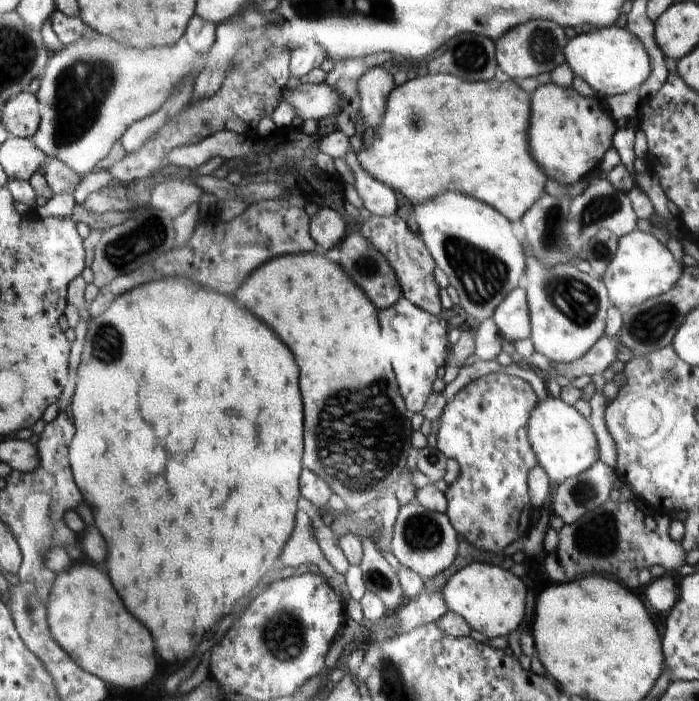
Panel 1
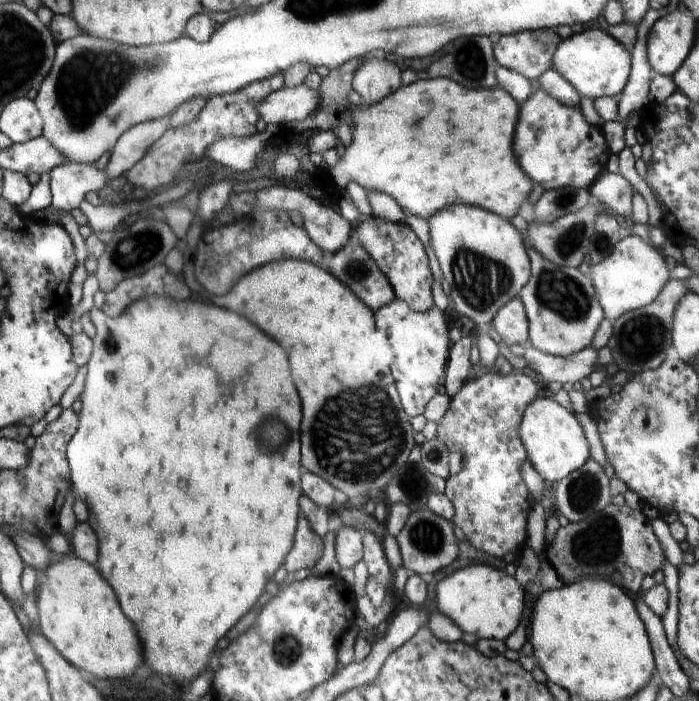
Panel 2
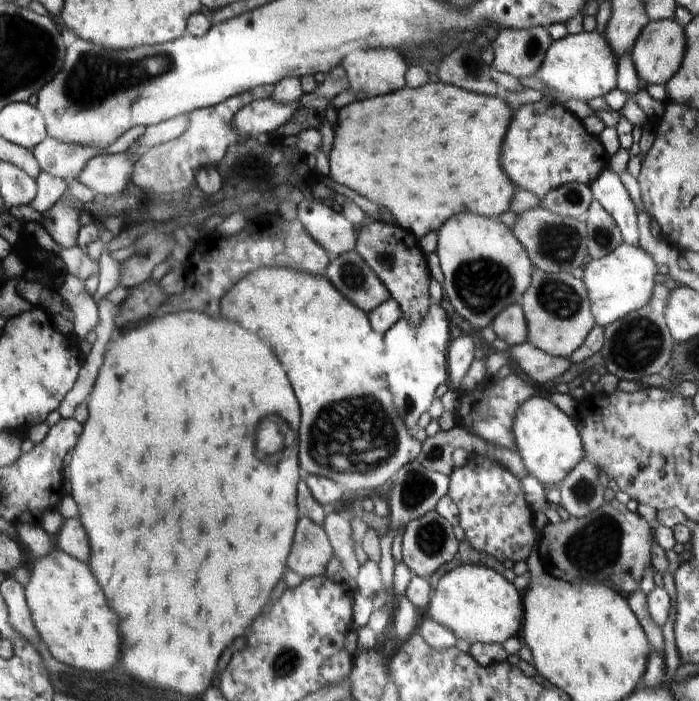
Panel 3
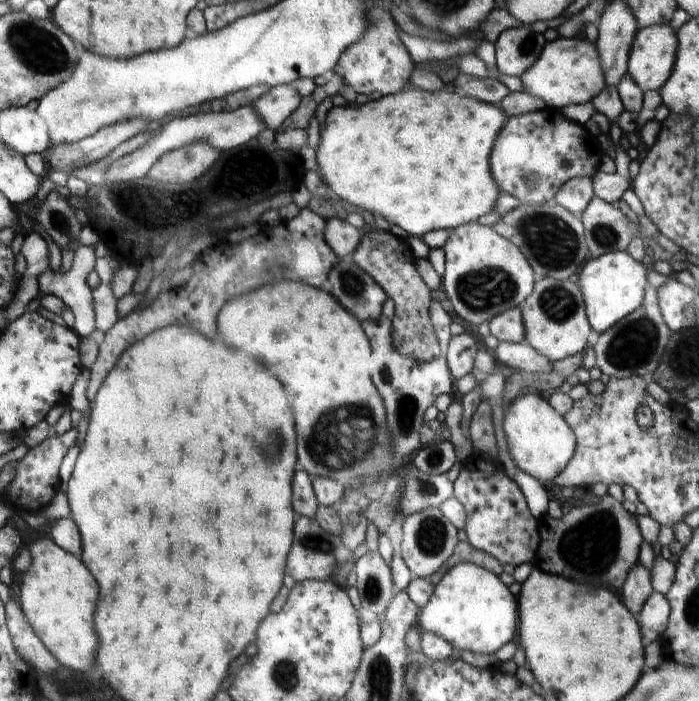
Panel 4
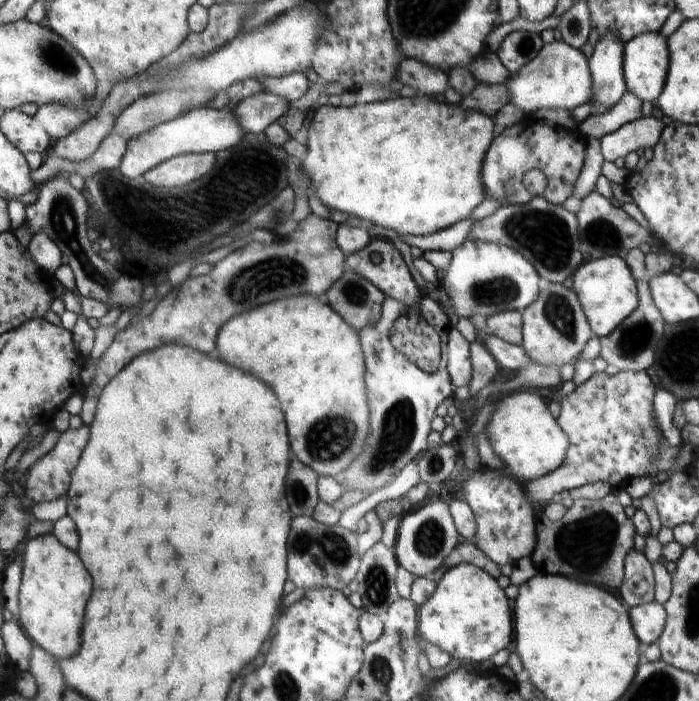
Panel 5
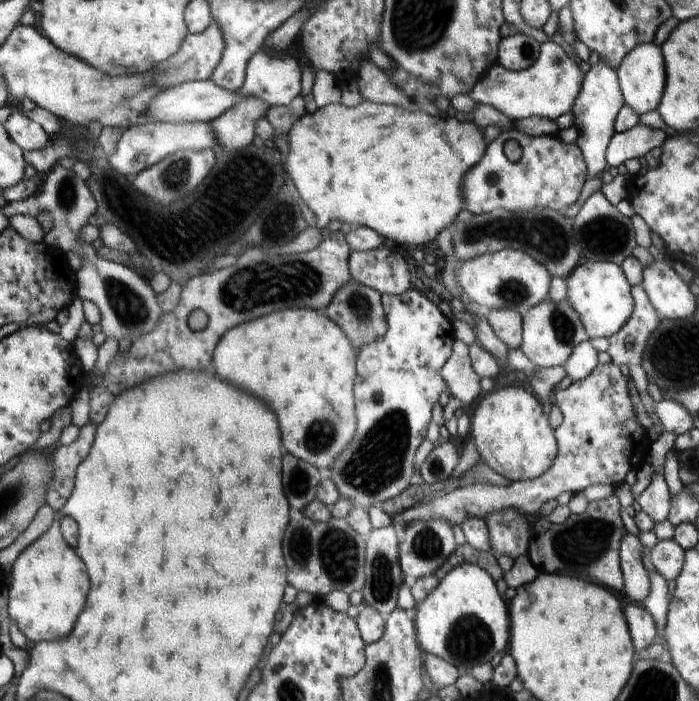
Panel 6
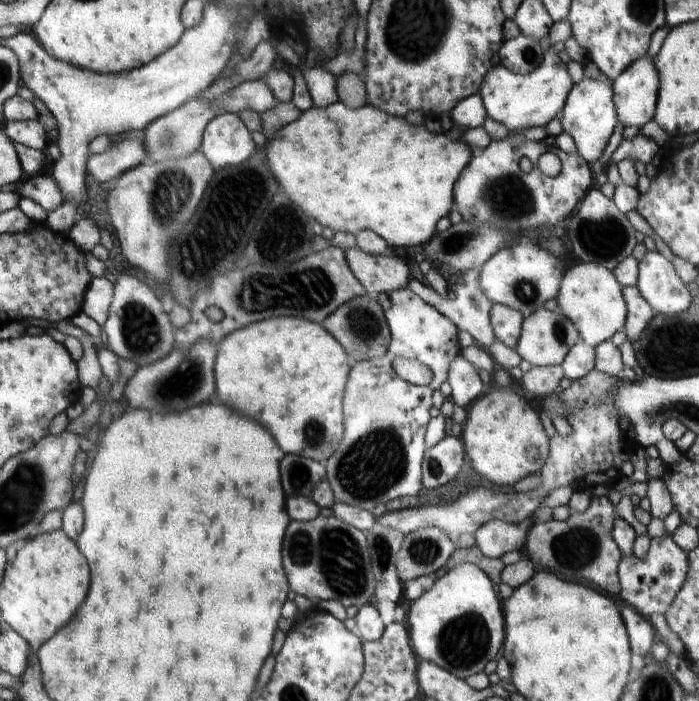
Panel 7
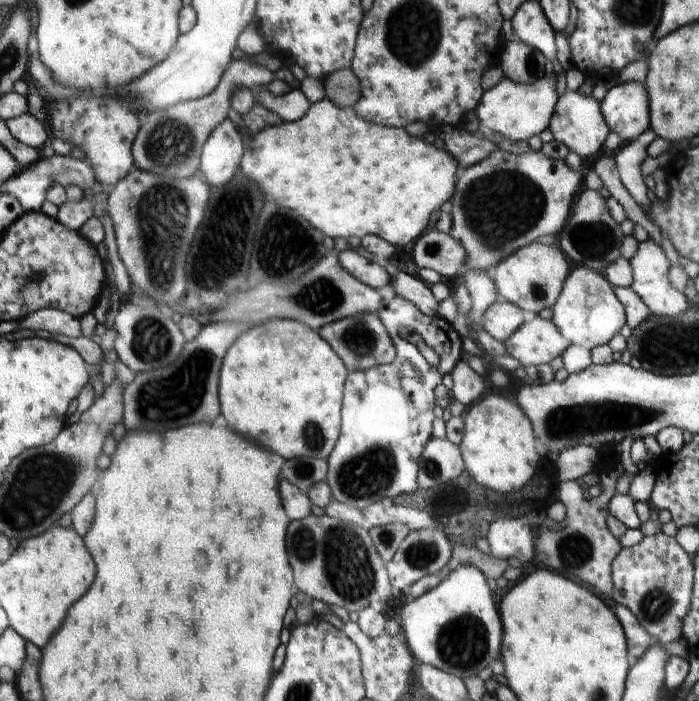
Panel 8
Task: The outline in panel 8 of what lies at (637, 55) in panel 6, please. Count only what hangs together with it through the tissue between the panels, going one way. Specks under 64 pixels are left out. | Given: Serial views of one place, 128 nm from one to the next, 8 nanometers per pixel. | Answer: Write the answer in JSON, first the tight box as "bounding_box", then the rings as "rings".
{"bounding_box":[600,82,651,144],"rings":[[[612,82],[600,106],[607,126],[624,144],[634,141],[651,126],[650,99],[644,83]]]}

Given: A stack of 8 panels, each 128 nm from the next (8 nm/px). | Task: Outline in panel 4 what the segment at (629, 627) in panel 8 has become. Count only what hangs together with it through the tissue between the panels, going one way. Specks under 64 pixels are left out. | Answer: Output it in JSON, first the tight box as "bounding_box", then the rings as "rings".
{"bounding_box":[640,591,670,641],"rings":[[[653,591],[640,608],[640,626],[644,626],[644,640],[660,641],[669,621],[670,605],[666,595]]]}

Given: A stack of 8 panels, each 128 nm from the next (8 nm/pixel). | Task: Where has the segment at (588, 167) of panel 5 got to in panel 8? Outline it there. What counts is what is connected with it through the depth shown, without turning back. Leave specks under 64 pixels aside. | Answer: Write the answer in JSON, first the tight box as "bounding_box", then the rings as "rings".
{"bounding_box":[548,88,611,159],"rings":[[[568,88],[555,106],[555,113],[552,115],[548,130],[552,132],[555,141],[564,144],[568,150],[576,152],[582,159],[596,154],[604,145],[606,136],[611,132],[603,117],[600,102],[595,100],[592,95],[581,96],[578,91]]]}

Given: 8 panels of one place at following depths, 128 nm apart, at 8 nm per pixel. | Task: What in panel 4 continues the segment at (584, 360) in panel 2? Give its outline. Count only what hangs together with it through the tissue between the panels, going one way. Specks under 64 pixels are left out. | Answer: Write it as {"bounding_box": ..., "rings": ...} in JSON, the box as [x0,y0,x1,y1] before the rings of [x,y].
{"bounding_box":[495,341,552,374],"rings":[[[498,341],[495,352],[496,363],[503,366],[512,366],[515,370],[523,370],[530,374],[552,371],[550,360],[526,343]]]}

